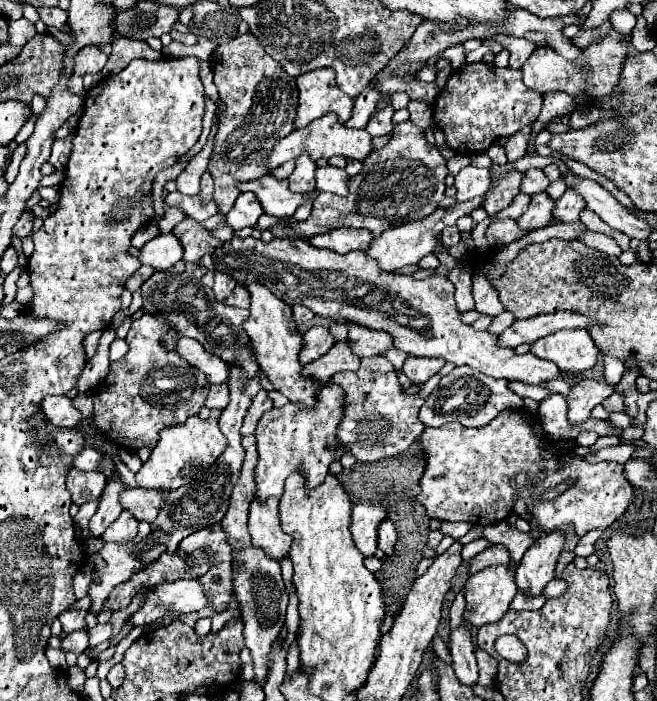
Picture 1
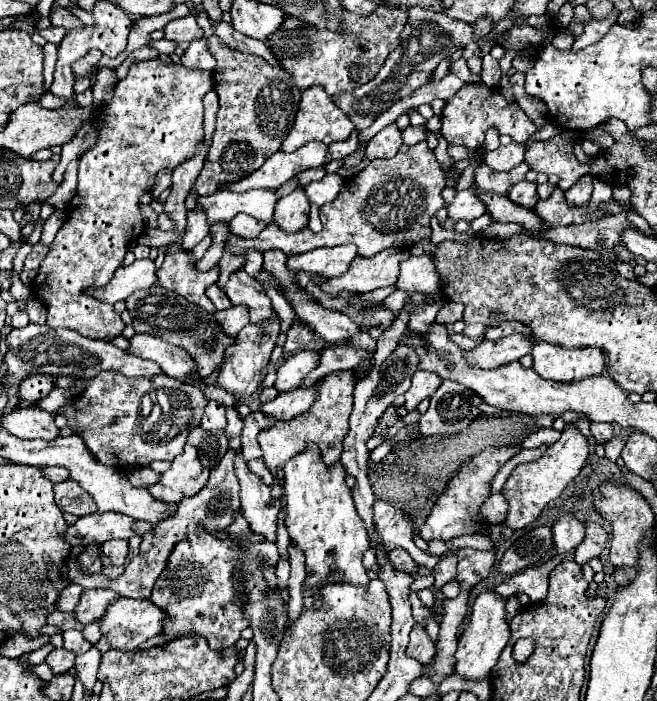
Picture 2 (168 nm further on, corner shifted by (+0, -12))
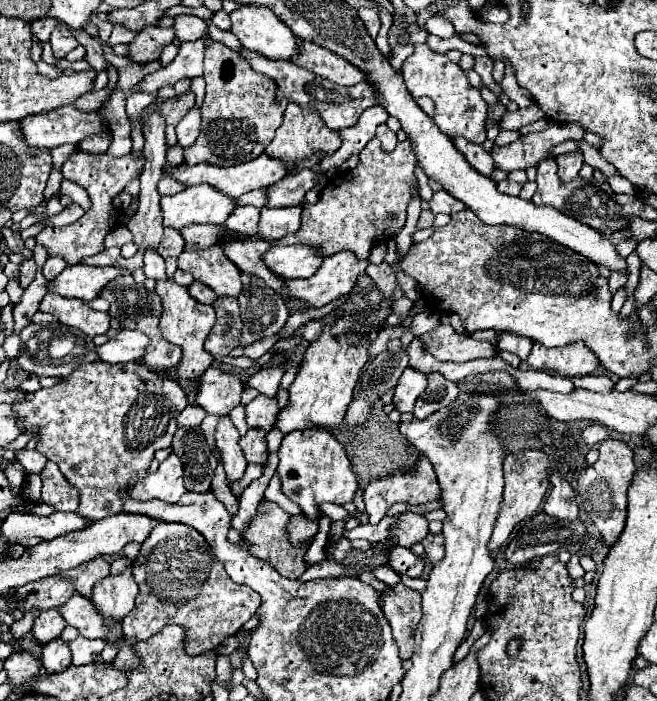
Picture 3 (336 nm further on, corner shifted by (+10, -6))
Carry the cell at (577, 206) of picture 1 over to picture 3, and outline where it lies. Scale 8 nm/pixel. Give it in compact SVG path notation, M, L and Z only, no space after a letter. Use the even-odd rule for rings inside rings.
M570 152L570 154L560 154L556 156L558 162L558 176L562 178L562 182L572 182L574 178L578 178L578 172L584 164L582 160L582 152Z

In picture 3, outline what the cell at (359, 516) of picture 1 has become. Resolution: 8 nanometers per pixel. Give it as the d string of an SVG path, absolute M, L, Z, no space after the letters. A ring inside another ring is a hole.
M424 456L414 470L410 472L396 472L394 476L388 476L384 480L378 480L378 482L372 482L364 488L364 502L366 502L366 514L370 518L370 524L378 524L388 508L392 504L426 504L426 502L432 502L432 500L438 500L440 496L440 486L438 486L438 480L436 480L436 474L434 474L434 468L430 466L430 460Z

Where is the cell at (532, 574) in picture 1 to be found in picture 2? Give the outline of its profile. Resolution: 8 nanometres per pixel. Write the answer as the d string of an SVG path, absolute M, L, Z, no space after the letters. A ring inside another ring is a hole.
M570 512L560 514L560 518L552 526L554 530L554 552L564 554L568 550L574 550L586 536L584 524L574 518Z

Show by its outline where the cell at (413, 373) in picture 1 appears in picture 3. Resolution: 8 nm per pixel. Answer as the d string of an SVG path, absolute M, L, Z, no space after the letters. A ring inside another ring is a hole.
M406 368L394 388L394 408L398 412L412 412L416 398L426 390L428 380L420 370Z

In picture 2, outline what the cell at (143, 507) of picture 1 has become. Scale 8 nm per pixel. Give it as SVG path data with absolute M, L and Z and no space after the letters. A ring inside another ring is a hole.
M94 512L90 516L78 518L74 524L68 526L68 530L62 534L62 540L76 546L92 546L92 544L104 544L112 538L132 538L136 532L132 532L132 518L120 516L118 512Z

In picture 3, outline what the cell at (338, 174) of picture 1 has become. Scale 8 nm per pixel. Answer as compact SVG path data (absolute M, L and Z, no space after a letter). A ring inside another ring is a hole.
M300 170L294 176L284 176L280 182L268 188L266 206L298 206L306 192L328 182L326 174L316 174L312 170Z

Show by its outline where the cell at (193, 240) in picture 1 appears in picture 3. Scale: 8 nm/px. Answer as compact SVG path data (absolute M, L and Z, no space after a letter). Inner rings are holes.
M158 280L156 282L156 292L162 298L164 304L164 312L160 318L160 328L162 328L162 336L170 342L182 348L182 360L180 360L180 370L178 370L178 380L180 386L186 390L190 404L194 402L194 392L196 392L196 384L198 384L198 376L210 366L210 362L214 360L206 350L204 350L204 340L214 324L214 308L200 304L198 300L194 300L188 294L188 286L180 286L174 280Z

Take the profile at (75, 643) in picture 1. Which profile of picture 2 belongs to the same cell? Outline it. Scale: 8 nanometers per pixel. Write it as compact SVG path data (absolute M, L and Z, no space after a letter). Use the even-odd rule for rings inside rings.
M60 648L60 650L52 650L46 656L46 664L50 666L50 670L54 674L62 674L62 672L68 672L74 666L74 658L76 658L74 652L70 654L66 648Z

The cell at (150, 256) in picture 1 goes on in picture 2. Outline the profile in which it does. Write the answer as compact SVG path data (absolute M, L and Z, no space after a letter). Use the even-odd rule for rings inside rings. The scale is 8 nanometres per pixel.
M136 260L130 266L120 266L114 278L102 288L84 288L86 294L100 302L116 304L130 296L134 290L144 290L156 284L156 268L152 260Z

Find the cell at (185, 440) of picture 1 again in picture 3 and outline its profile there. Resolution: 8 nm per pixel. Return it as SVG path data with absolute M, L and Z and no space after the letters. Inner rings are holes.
M170 454L154 474L140 480L136 486L130 488L130 496L138 500L164 500L170 504L176 504L180 496L186 492L184 488L184 468L178 456Z

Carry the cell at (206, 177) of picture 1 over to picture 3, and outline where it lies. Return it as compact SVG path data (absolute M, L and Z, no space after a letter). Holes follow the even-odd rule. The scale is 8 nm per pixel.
M166 228L166 230L164 230L164 238L162 238L162 242L158 244L158 252L160 252L164 258L168 258L168 256L178 258L178 256L184 252L182 234L178 234L178 230Z

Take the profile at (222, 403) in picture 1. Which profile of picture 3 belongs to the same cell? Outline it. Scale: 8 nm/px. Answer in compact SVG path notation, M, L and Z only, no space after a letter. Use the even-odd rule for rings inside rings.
M186 406L180 414L178 414L178 426L188 426L188 428L194 428L198 426L206 416L206 410L202 410L200 406Z

